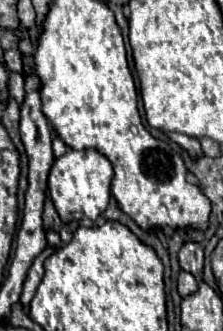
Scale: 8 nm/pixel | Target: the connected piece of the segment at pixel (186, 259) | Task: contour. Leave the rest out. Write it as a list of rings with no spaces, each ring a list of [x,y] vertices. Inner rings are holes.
[[[186,242],[178,253],[178,260],[182,270],[196,276],[204,267],[204,248],[199,243]]]

